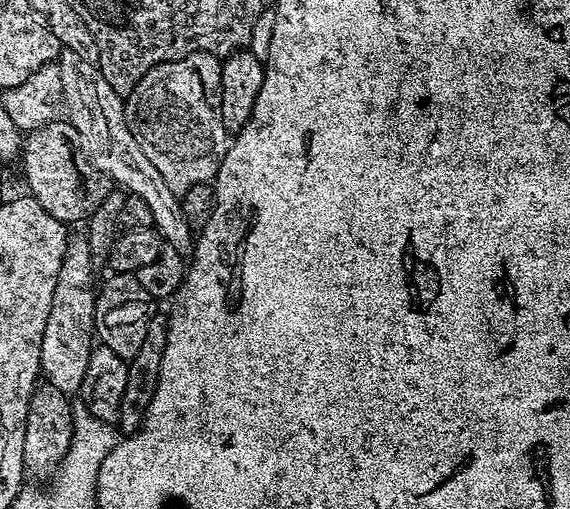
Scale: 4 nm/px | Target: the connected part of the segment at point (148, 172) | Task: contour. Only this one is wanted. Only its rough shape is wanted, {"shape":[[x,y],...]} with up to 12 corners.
{"shape":[[63,50],[65,118],[88,164],[149,204],[184,260],[196,235],[180,195],[141,152],[107,81]]}

